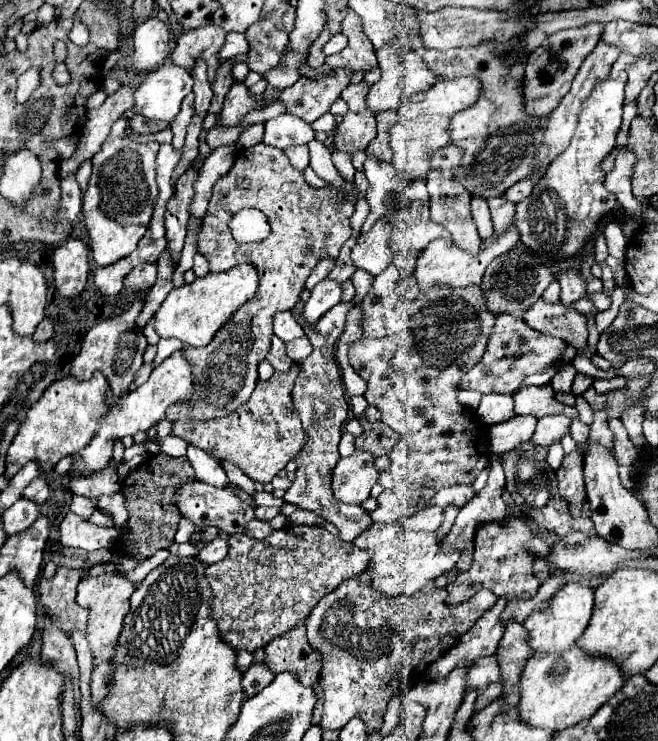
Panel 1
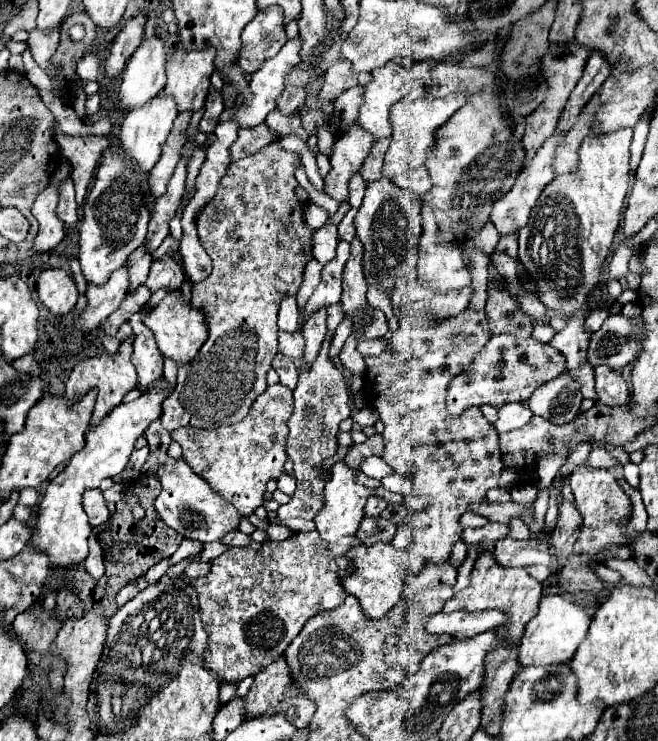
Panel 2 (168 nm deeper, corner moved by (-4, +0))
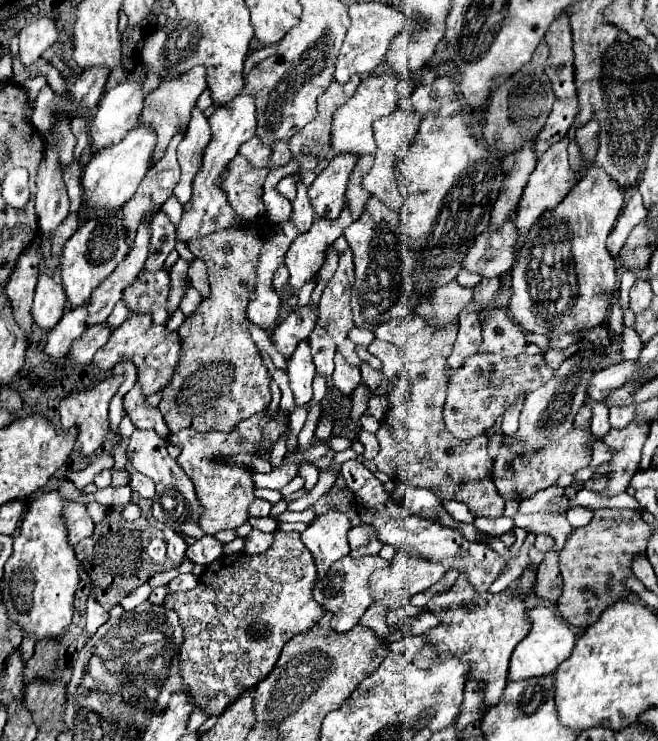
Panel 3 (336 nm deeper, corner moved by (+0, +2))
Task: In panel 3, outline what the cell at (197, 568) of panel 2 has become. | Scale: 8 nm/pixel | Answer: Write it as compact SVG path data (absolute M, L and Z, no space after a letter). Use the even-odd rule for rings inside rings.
M180 573L178 577L174 577L168 585L168 591L186 591L198 585L198 577L194 573Z

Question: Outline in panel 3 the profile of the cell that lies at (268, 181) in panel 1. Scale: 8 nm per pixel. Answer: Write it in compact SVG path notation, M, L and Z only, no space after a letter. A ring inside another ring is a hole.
M238 153L226 165L224 175L220 175L220 189L224 189L228 203L236 209L240 225L236 225L236 229L220 229L188 245L188 249L208 265L210 297L202 299L198 309L188 315L178 329L184 353L158 405L170 433L178 433L184 427L196 431L228 431L240 419L264 411L270 403L268 369L254 339L242 325L248 321L246 307L256 283L256 261L260 259L266 237L276 227L268 219L262 201L264 179L272 169L274 167L254 167Z

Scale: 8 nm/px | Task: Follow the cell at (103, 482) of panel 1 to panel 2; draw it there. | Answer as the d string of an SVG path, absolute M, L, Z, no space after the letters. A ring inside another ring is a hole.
M100 489L86 491L82 495L82 505L84 505L84 511L88 515L90 527L98 527L98 525L102 525L110 517L108 507L106 507L106 501L102 499L102 491Z

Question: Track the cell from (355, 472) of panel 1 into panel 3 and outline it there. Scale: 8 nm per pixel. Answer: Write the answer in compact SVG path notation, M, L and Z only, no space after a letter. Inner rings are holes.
M328 509L324 515L316 515L308 529L302 533L302 543L314 555L318 577L328 573L330 565L350 553L348 531L352 529L350 519L338 511Z

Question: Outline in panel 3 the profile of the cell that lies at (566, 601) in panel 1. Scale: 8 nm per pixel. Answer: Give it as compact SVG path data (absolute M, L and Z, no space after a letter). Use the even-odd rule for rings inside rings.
M542 605L534 607L528 611L528 617L532 619L532 627L530 627L530 633L516 645L516 649L512 653L508 681L554 673L558 669L558 665L570 657L574 643L576 643L576 633L552 607L542 607Z

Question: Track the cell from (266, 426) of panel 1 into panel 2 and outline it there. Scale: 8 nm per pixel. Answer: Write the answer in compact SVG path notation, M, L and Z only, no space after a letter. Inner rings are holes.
M278 383L268 387L256 399L244 421L224 429L180 427L180 431L172 431L172 439L184 449L184 461L192 467L192 471L208 481L220 497L230 501L242 517L248 517L264 503L266 483L280 477L282 465L288 459L284 453L284 443L288 437L286 421L290 415L292 391Z

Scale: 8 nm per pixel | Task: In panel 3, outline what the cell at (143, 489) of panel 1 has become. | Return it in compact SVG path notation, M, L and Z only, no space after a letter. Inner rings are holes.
M132 491L132 499L142 509L146 509L146 519L140 517L134 523L128 523L120 515L120 507L114 507L102 523L96 525L94 535L80 541L74 549L76 555L84 567L84 571L90 575L92 583L98 587L96 599L102 603L106 611L110 611L116 603L120 603L130 591L134 591L138 585L146 583L154 573L168 571L172 567L178 567L178 561L172 561L168 557L168 541L164 535L164 525L158 523L152 513L152 499L142 499L136 491Z

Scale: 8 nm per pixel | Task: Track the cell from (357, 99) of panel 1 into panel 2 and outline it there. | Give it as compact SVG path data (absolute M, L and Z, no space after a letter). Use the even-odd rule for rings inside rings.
M350 127L346 135L340 135L334 143L334 153L330 157L330 173L324 177L324 193L338 203L348 199L348 181L354 173L360 171L364 159L368 157L374 139L356 127Z

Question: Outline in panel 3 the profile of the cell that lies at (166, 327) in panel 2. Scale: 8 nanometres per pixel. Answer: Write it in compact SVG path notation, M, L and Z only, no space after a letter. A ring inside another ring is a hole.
M138 313L128 317L112 335L110 341L100 347L94 355L94 373L98 371L108 371L112 369L120 357L128 357L136 363L138 369L138 381L142 385L144 395L152 395L158 389L162 389L164 385L168 385L168 381L172 379L172 373L180 361L180 353L182 353L182 345L180 345L180 335L178 331L170 331L166 325L152 325L152 317L148 317L148 313Z

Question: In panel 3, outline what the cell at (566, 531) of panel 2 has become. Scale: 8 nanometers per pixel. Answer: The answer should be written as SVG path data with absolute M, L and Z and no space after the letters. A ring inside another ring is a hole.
M550 549L544 553L544 559L538 565L534 591L536 591L536 595L556 603L560 597L560 589L562 589L562 577L560 577L560 569L558 569L558 551Z

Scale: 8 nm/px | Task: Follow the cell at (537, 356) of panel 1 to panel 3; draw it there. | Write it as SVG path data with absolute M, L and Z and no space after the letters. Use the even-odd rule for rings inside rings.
M474 353L460 365L460 369L448 381L448 397L444 405L444 423L458 439L470 439L486 433L498 415L506 411L520 395L538 389L544 381L552 377L552 367L544 361L544 355L520 355L520 357L500 357L500 355L480 355Z

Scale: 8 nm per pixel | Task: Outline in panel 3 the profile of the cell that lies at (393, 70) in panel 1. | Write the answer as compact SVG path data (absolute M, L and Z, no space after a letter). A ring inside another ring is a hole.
M370 75L366 77L352 99L348 99L336 113L332 121L332 147L338 153L356 153L366 155L376 151L376 141L372 133L372 123L398 107L398 83L396 75Z

